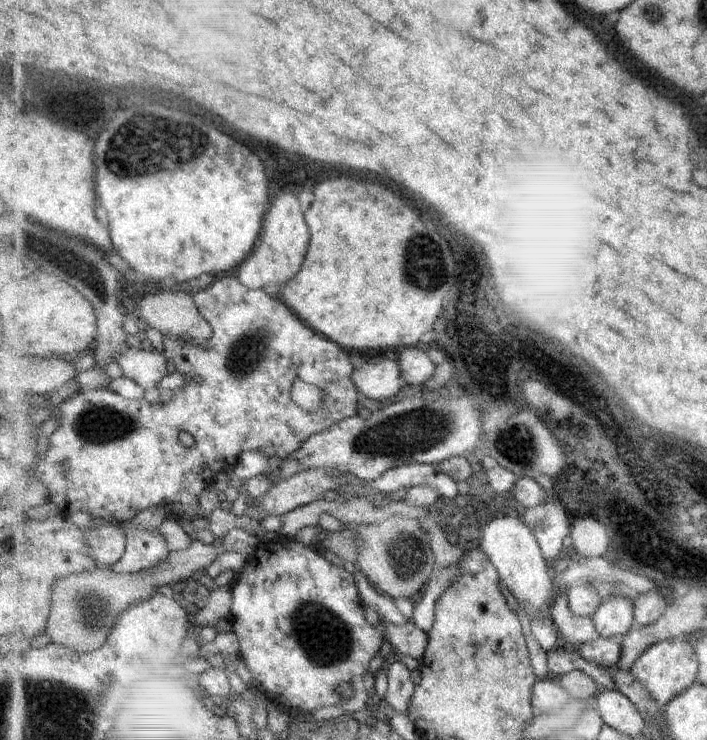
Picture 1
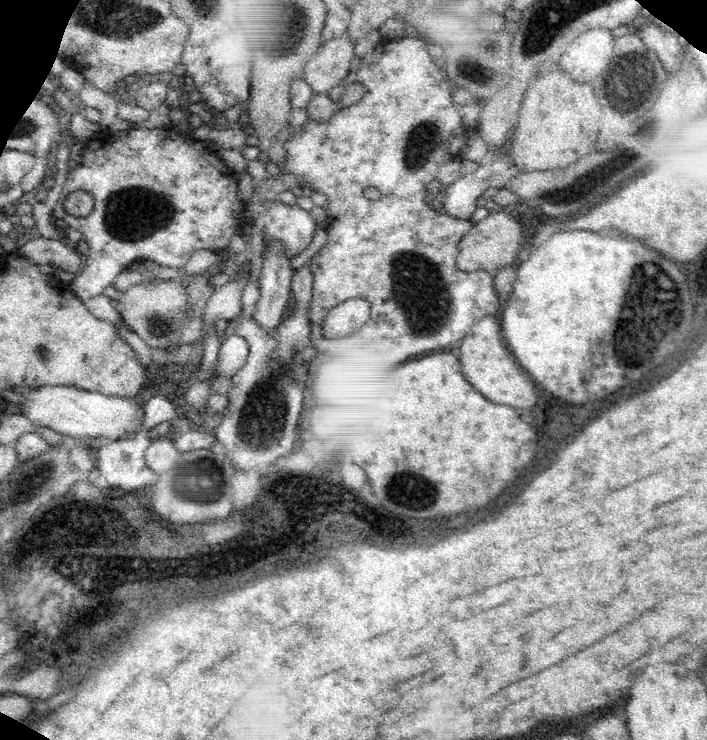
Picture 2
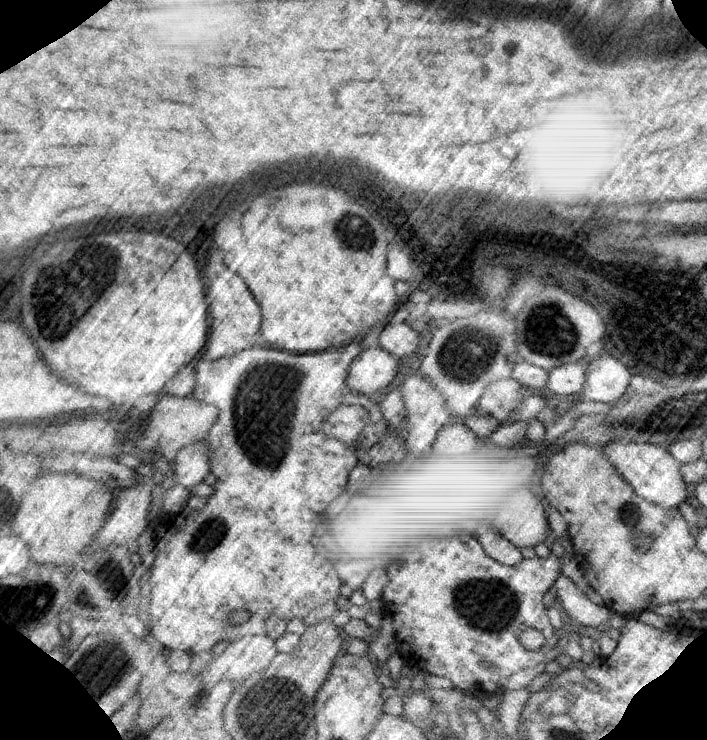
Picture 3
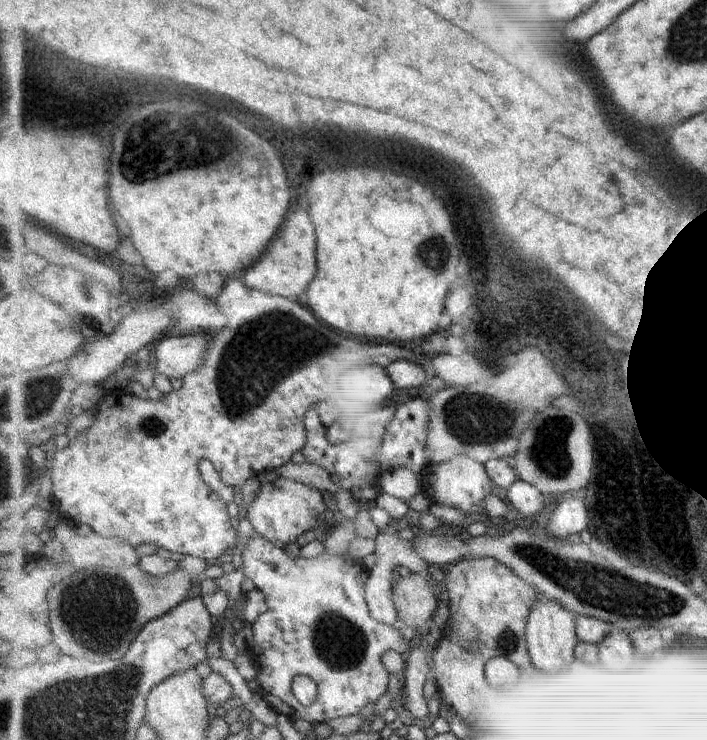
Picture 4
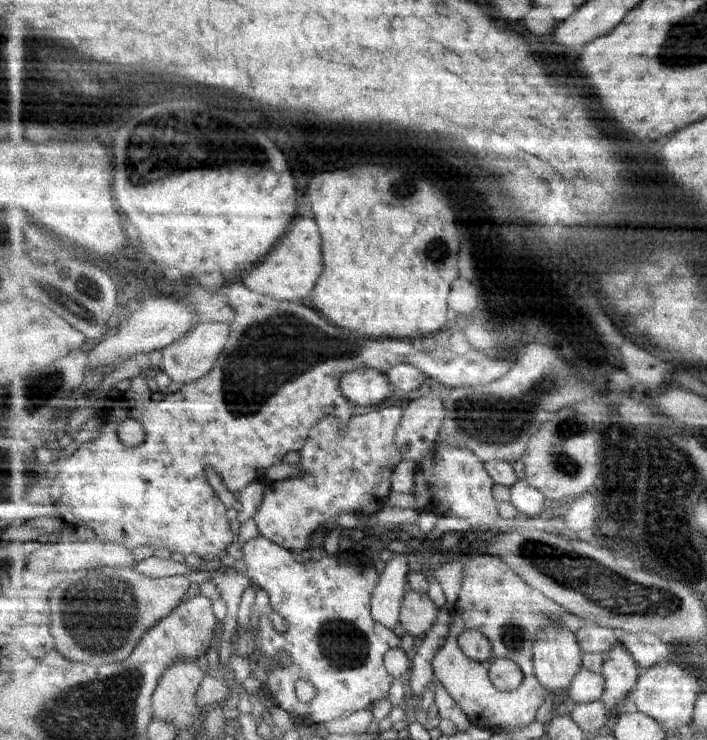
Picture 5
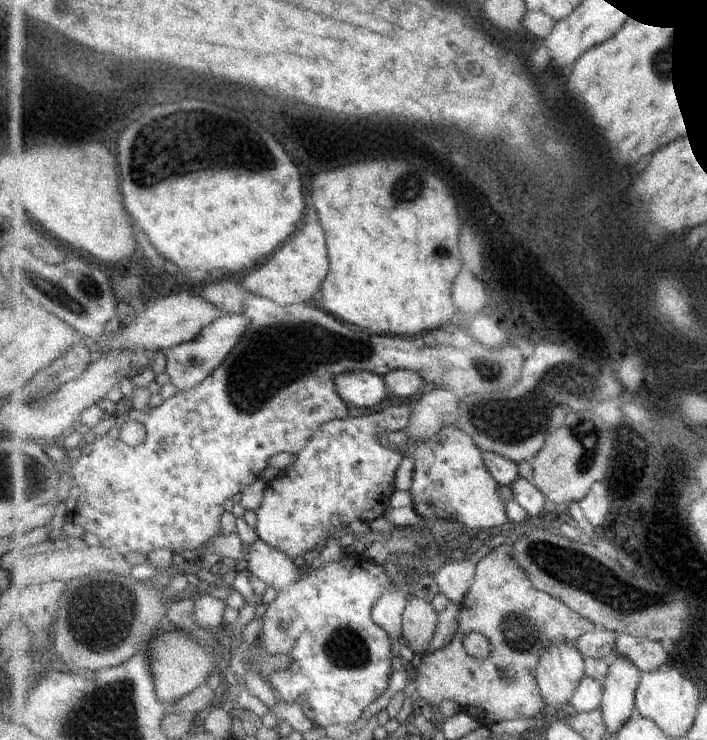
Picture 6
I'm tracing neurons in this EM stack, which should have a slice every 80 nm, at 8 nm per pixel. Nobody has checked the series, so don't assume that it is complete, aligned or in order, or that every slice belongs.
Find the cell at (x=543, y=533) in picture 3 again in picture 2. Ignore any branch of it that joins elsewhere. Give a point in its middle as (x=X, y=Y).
(x=153, y=310)

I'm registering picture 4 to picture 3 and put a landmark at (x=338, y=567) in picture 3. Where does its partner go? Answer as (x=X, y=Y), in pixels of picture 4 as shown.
(x=231, y=525)

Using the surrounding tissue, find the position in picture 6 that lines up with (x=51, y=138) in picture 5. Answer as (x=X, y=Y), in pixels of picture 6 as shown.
(x=51, y=138)

